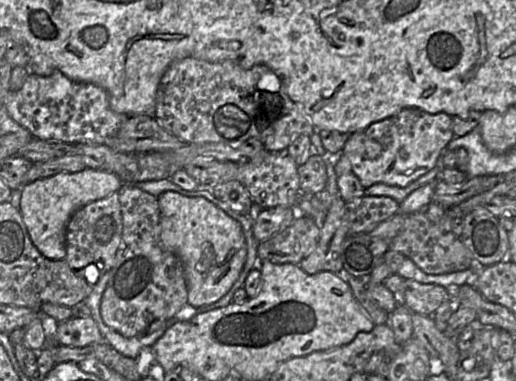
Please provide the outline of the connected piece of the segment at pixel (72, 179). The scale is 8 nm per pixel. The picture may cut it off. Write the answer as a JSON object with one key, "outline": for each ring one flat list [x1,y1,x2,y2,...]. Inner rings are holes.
{"outline":[[86,168,77,173,59,173,22,186,20,212,33,244,50,260,66,257,66,226,79,208,118,193,124,182,115,174]]}

